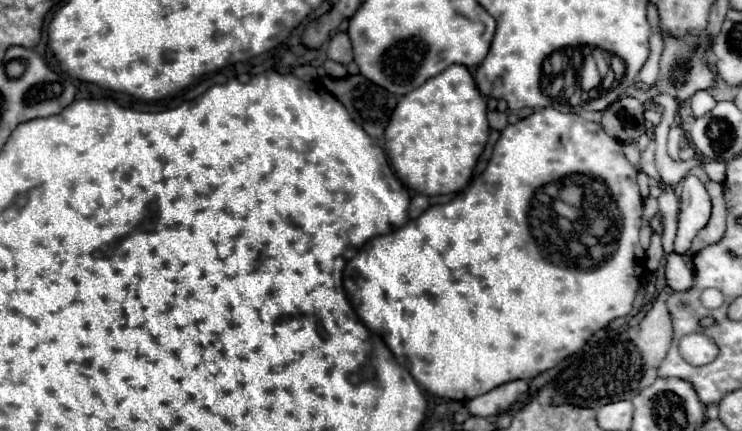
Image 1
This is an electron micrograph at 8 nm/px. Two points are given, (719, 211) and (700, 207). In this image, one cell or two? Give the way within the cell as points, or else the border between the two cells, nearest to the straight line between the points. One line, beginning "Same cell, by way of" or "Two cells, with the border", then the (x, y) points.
Two cells, with the border (682, 255), (690, 248), (696, 234), (704, 226), (708, 225), (709, 219), (712, 217), (712, 199), (708, 190), (706, 190), (704, 180)

